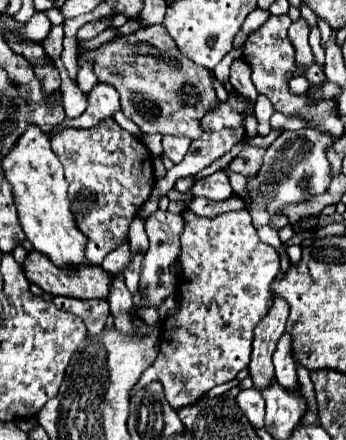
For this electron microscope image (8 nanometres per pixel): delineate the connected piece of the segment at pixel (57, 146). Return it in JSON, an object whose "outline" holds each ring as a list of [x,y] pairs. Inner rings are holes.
{"outline":[[[114,119],[90,129],[60,129],[52,137],[52,149],[60,157],[68,181],[68,199],[80,205],[74,213],[78,229],[86,237],[86,259],[102,265],[104,257],[128,241],[128,229],[138,209],[154,187],[152,155],[140,139],[126,133]]]}

